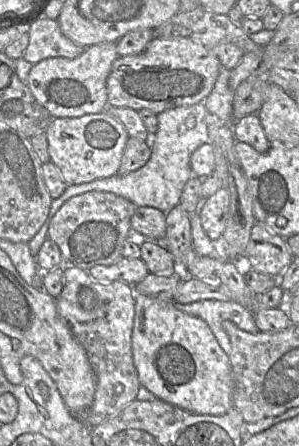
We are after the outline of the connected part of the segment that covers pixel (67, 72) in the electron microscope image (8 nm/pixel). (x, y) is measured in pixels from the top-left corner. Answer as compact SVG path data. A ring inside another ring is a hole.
M103 42L85 48L75 58L47 58L33 64L27 76L27 86L37 103L55 118L100 113L108 108L107 78L119 56L116 42Z

